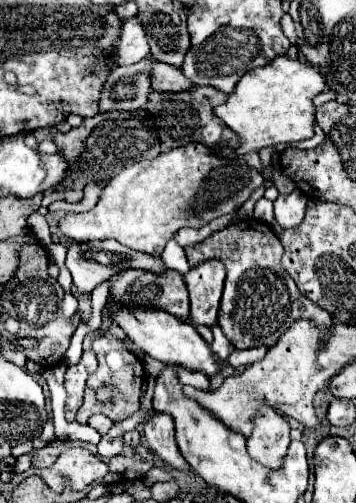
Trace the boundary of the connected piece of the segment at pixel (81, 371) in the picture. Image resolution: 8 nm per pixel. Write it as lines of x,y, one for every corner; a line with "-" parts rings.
92,350
82,354
82,360
74,366
68,366
64,374
64,388
68,392
66,398
66,418
74,418
80,404
82,404
82,394
86,386
86,378
96,370
96,356

